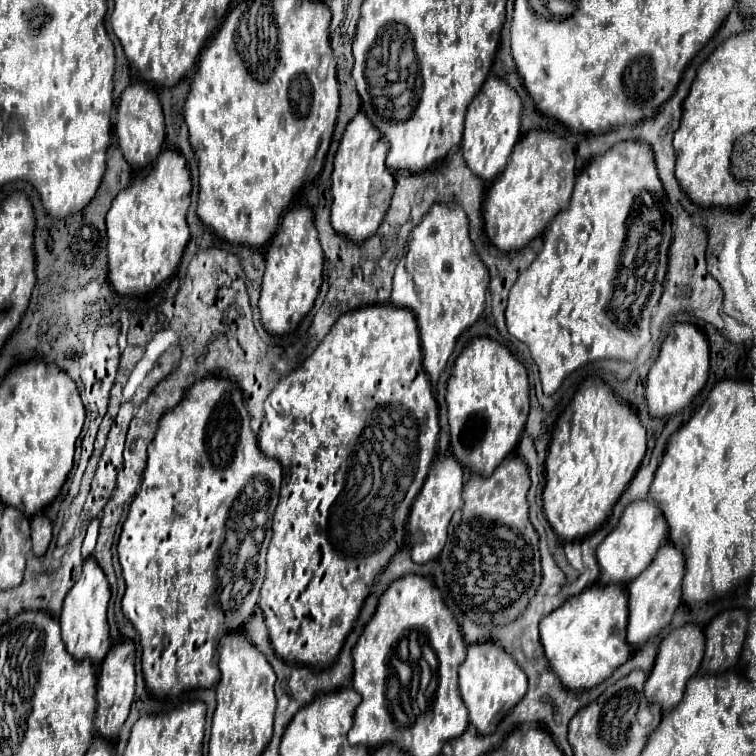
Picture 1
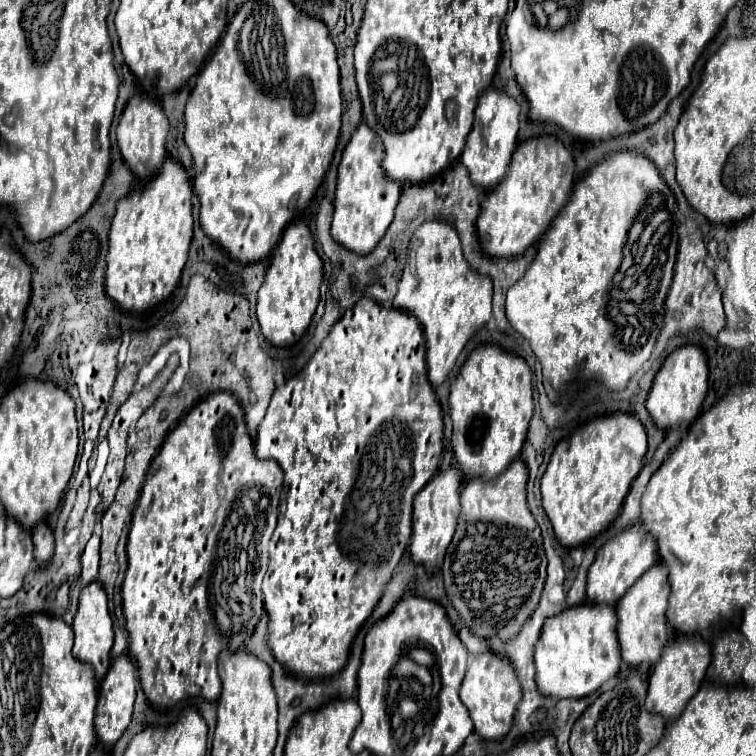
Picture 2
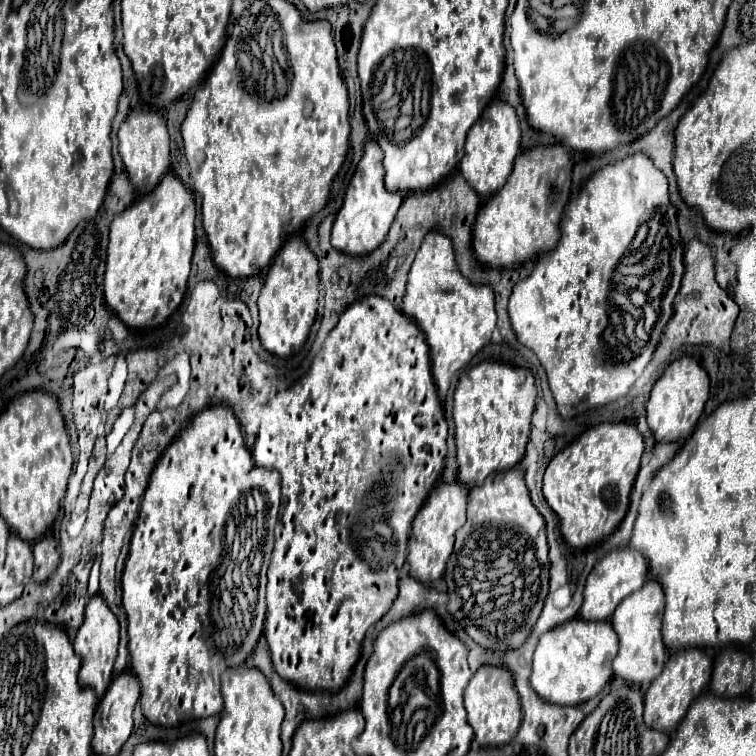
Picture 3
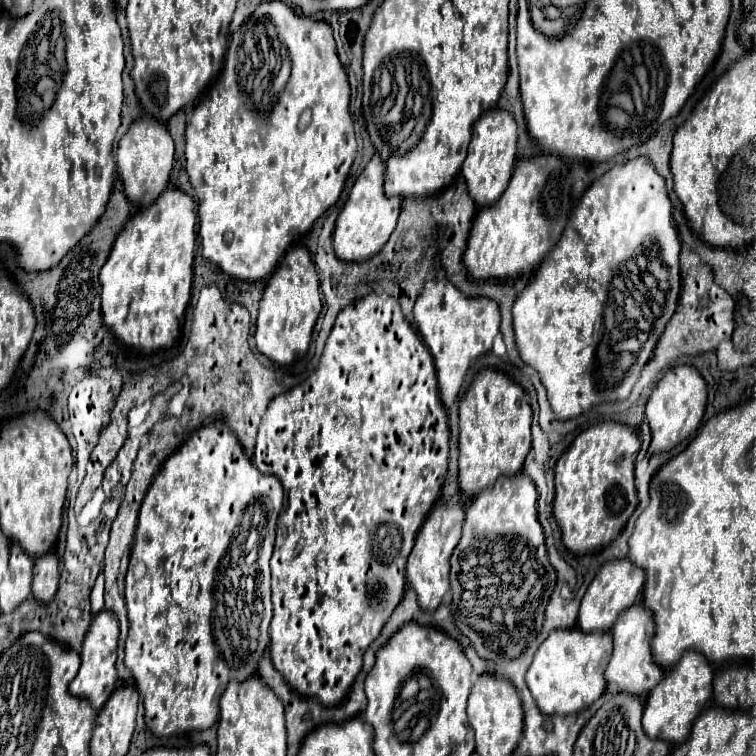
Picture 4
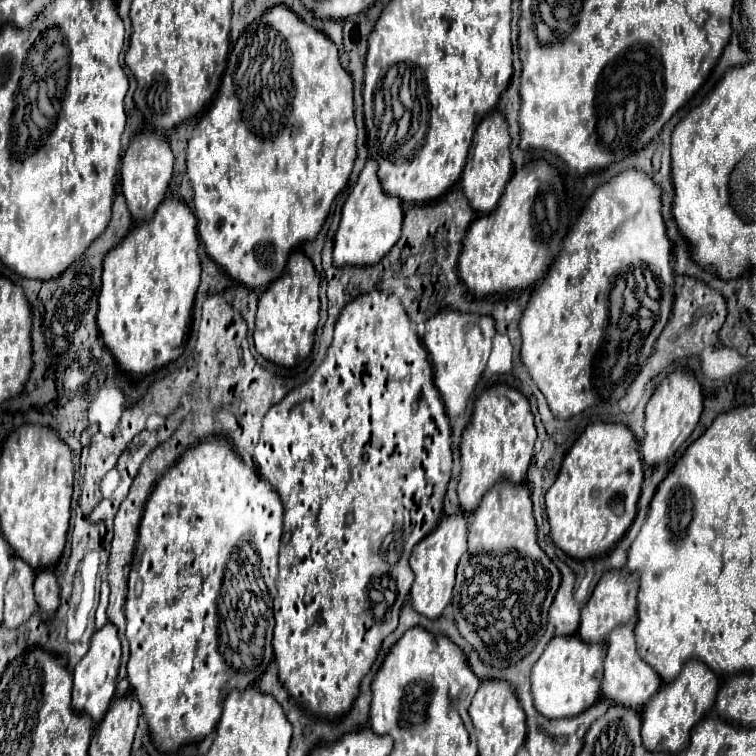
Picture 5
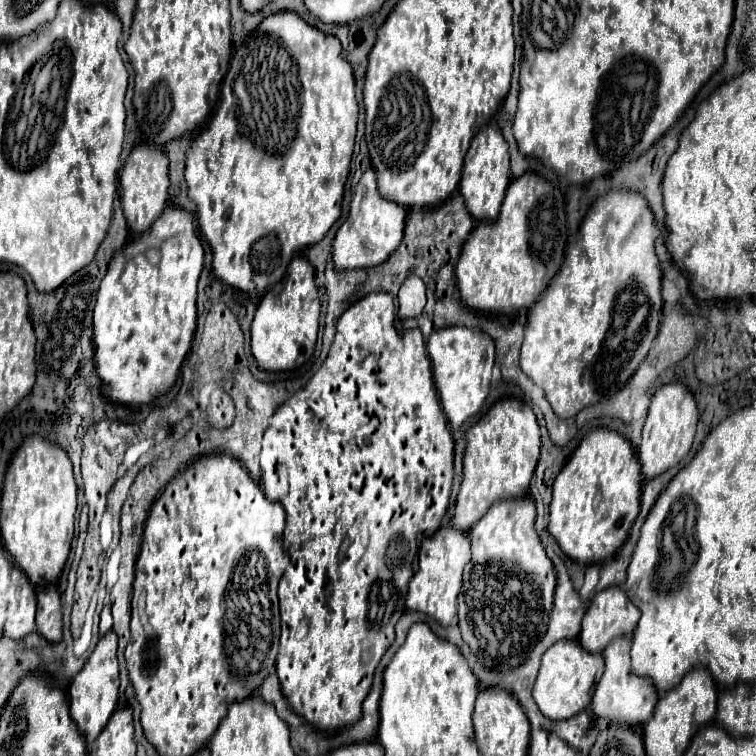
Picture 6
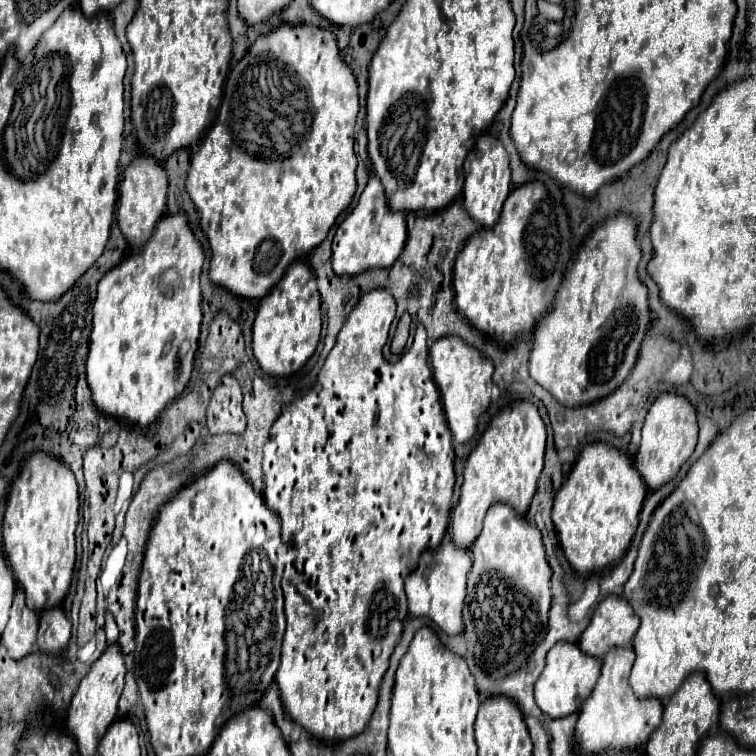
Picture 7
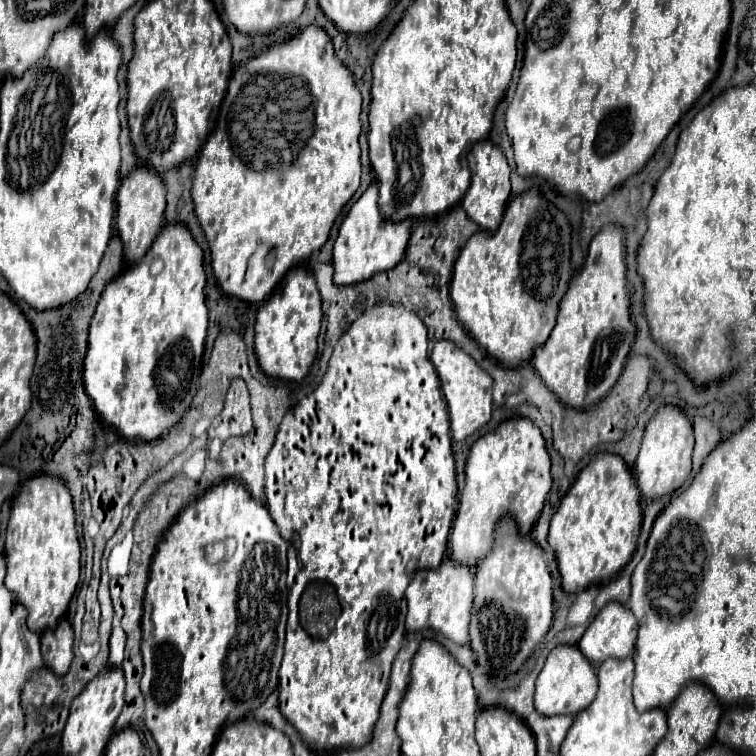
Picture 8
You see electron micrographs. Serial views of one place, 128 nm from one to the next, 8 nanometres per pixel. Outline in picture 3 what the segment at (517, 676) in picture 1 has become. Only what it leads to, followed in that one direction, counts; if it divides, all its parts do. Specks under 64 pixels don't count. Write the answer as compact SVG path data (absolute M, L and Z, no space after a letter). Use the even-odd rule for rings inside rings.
M480 666L468 682L468 688L464 692L464 706L468 712L468 722L474 728L474 740L482 748L506 746L522 722L520 698L514 690L514 680L504 666Z

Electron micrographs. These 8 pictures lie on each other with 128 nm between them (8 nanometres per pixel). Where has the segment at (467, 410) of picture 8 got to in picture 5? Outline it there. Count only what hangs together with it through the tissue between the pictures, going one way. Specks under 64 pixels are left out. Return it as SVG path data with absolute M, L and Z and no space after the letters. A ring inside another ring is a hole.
M442 310L438 316L426 320L426 332L422 342L430 354L430 360L434 366L434 384L444 400L448 418L456 418L464 414L470 394L474 392L486 368L494 336L496 336L494 320L486 316Z

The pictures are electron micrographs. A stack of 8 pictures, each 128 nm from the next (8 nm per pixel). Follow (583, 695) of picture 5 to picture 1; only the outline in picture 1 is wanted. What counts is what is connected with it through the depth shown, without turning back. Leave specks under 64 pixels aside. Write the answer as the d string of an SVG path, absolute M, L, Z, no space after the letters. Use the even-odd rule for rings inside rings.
M596 586L586 588L578 598L568 598L558 610L540 620L540 642L548 668L566 690L590 690L612 676L622 666L632 650L626 646L626 592L624 590L598 590Z

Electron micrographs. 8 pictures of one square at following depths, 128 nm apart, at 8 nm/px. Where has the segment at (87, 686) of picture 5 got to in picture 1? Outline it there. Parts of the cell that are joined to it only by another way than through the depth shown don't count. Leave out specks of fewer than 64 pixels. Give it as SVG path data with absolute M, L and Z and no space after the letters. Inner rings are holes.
M88 558L84 562L82 574L76 580L74 588L68 592L64 600L64 608L60 614L60 626L62 626L62 640L68 648L68 652L80 662L90 660L94 666L100 666L110 650L110 634L108 634L108 622L106 622L106 610L110 600L110 586L106 580L106 574L98 566L94 558Z

